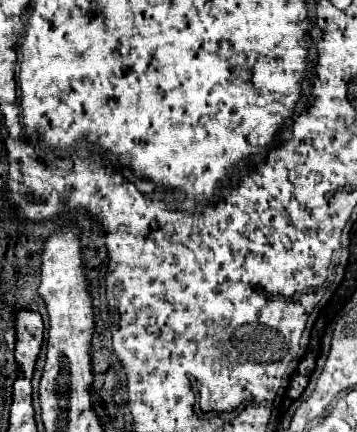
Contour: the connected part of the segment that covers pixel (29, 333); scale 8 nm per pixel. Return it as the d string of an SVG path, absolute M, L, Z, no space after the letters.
M20 310L16 322L16 362L20 370L34 370L44 338L42 318L36 312Z

